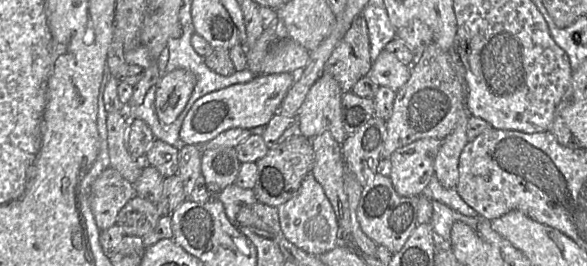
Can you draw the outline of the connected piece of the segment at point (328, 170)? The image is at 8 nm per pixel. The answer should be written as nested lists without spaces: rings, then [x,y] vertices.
[[[328,131],[318,134],[311,141],[315,161],[310,174],[320,183],[334,209],[341,229],[341,243],[344,243],[350,238],[350,210],[344,189],[345,165],[341,144]]]

